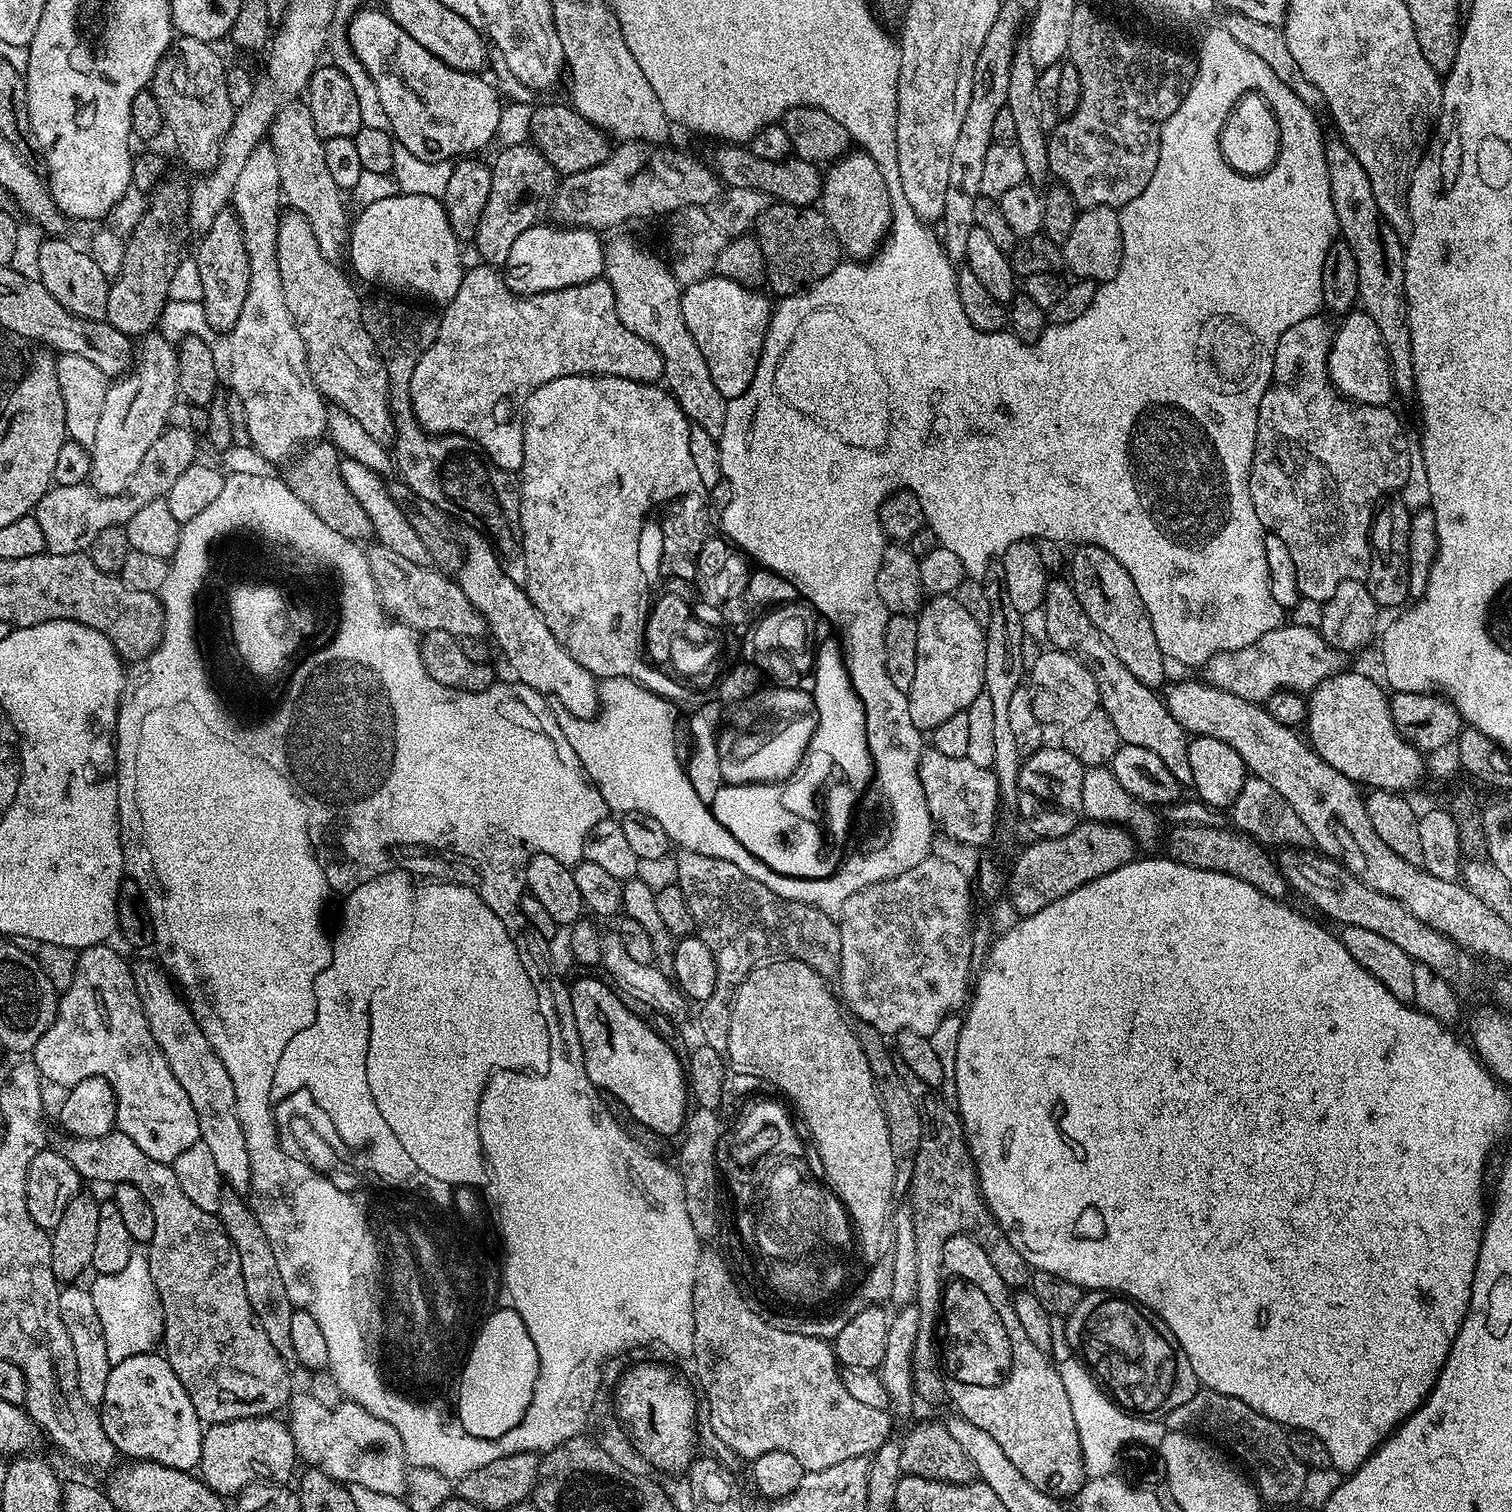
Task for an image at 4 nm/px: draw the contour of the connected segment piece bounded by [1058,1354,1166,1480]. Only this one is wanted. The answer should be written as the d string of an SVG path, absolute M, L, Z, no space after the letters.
M1068 1354L1064 1361L1059 1361L1058 1367L1062 1386L1066 1386L1066 1394L1070 1398L1070 1410L1074 1410L1074 1426L1078 1426L1078 1442L1082 1446L1087 1479L1113 1475L1117 1471L1122 1449L1133 1442L1159 1449L1166 1431L1159 1419L1141 1418L1125 1412L1101 1387L1088 1365L1075 1355Z

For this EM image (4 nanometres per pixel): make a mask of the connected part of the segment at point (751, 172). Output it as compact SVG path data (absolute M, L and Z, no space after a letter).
M720 146L710 159L711 167L717 177L727 187L745 188L746 190L762 190L773 201L790 206L807 208L815 205L820 198L820 187L824 181L821 169L805 160L789 158L778 162L766 162L766 158L758 158L748 146Z

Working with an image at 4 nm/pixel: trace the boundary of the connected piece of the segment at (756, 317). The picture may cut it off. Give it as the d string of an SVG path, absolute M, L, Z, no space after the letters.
M715 274L681 291L682 318L686 318L686 326L690 326L690 334L694 334L706 366L710 366L710 378L722 390L724 400L746 394L750 382L754 382L754 370L758 370L758 358L774 311L773 301L768 301L762 293Z

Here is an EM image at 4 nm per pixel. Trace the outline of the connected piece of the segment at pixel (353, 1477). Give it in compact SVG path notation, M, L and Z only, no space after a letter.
M309 1394L293 1395L290 1400L292 1420L287 1421L294 1438L296 1455L305 1465L318 1468L345 1486L366 1486L378 1494L400 1496L405 1491L409 1469L404 1459L402 1438L394 1426L374 1418L370 1410L351 1402L331 1408L316 1402Z

